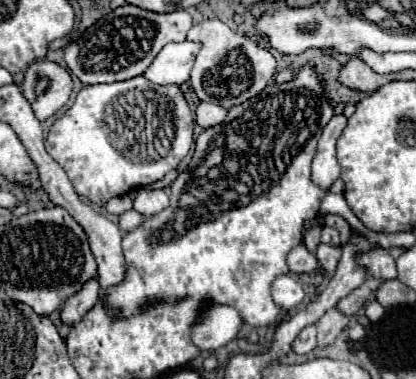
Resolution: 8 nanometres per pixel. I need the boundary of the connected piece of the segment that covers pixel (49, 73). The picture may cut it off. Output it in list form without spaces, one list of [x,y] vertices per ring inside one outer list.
[[[37,60],[33,62],[23,78],[21,92],[29,100],[33,114],[39,122],[45,122],[57,110],[61,110],[73,90],[73,78],[67,68],[49,62]]]

